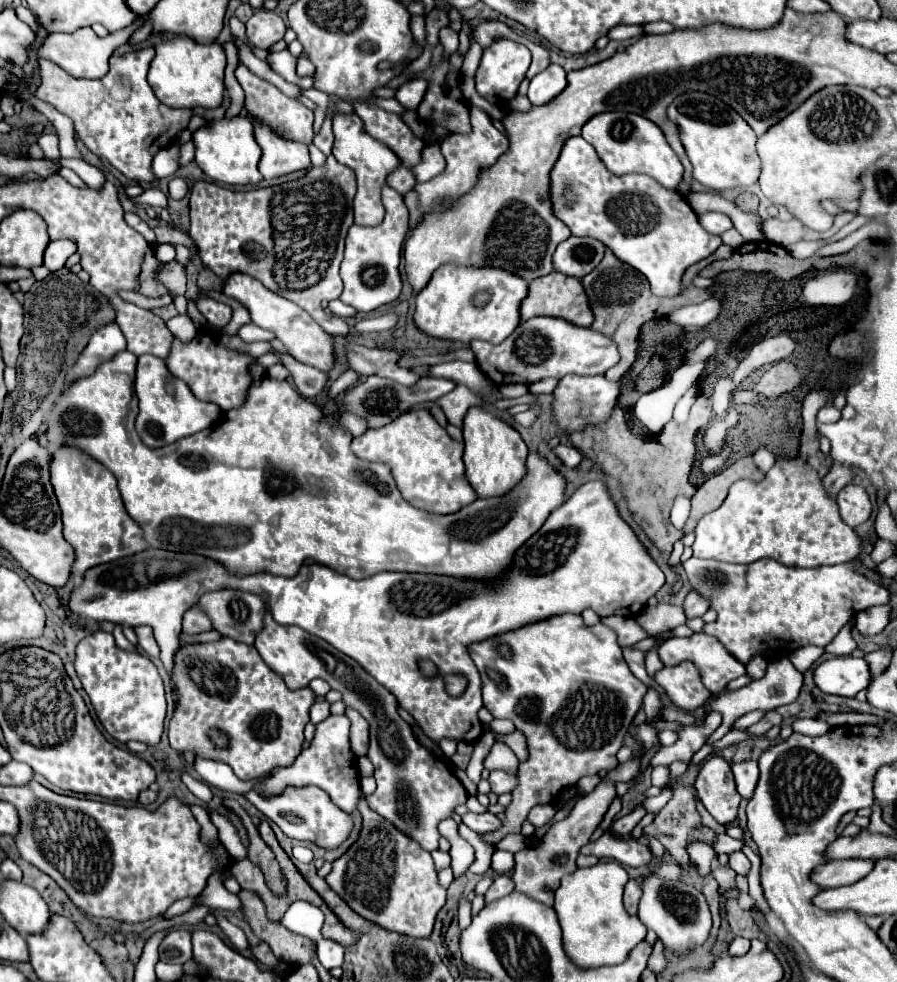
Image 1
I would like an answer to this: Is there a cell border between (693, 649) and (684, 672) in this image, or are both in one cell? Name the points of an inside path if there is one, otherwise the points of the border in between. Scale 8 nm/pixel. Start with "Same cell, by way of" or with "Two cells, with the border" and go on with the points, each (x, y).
Two cells, with the border (664, 666), (673, 667), (673, 665), (678, 665), (685, 661), (696, 663), (702, 675), (702, 682), (709, 691), (714, 693)

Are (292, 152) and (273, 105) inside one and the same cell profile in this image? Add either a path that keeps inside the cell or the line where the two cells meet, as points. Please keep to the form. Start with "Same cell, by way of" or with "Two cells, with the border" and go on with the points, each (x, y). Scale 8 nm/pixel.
Two cells, with the border (252, 118), (255, 118), (261, 125), (267, 126), (268, 130), (278, 135), (278, 138), (304, 143), (308, 146)

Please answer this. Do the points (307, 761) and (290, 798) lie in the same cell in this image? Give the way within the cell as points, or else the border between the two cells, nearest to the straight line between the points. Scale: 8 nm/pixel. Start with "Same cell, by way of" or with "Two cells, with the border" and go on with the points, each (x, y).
Two cells, with the border (256, 788), (258, 792), (269, 796), (278, 795), (288, 786), (306, 787), (312, 785), (325, 791), (337, 807), (351, 815)

